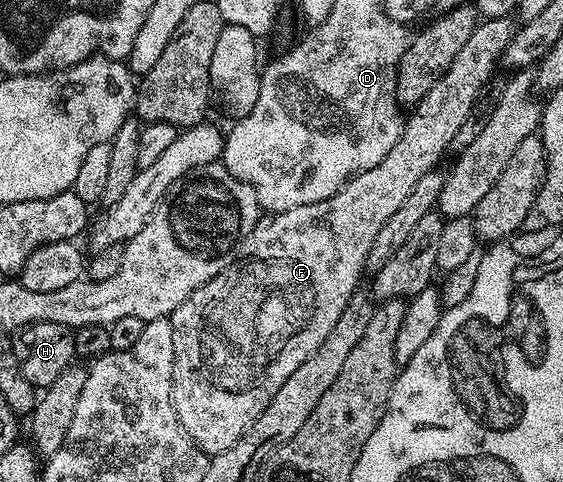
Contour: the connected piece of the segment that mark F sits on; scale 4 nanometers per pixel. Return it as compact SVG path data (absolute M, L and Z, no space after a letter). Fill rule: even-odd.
M502 16L493 20L481 19L477 23L470 38L463 44L462 51L455 56L454 62L450 62L450 70L446 70L446 74L442 74L442 78L438 78L438 82L434 82L434 86L430 86L428 93L414 105L413 112L416 113L407 117L404 132L398 138L394 150L390 150L390 154L386 154L386 158L382 158L382 162L378 162L378 166L365 172L359 172L357 176L347 180L333 196L322 202L294 206L294 210L285 212L261 215L260 221L248 235L247 248L243 255L236 259L229 268L222 270L222 274L210 278L210 282L206 282L198 290L194 290L194 294L190 294L190 298L186 298L186 302L182 302L182 306L178 306L178 310L172 312L170 319L174 330L174 378L172 379L174 410L178 414L180 425L188 432L188 437L203 452L208 453L209 457L222 454L222 450L230 450L230 446L234 446L234 442L238 442L238 438L242 438L242 434L246 434L246 430L252 425L254 418L258 418L258 414L262 414L262 410L266 410L266 406L270 406L270 402L274 398L274 394L278 394L282 382L286 382L286 378L290 378L290 374L294 374L294 370L298 370L298 366L302 366L302 362L306 362L306 358L310 358L310 354L314 354L314 350L318 350L318 346L322 346L322 338L326 338L326 334L330 334L334 322L338 322L342 310L346 310L350 298L361 287L360 275L365 275L368 255L374 246L374 238L378 238L378 230L382 230L382 226L386 226L386 222L390 222L394 210L398 210L398 206L402 206L402 202L409 196L410 190L414 190L418 178L422 178L422 174L433 171L439 165L436 163L443 158L444 151L446 153L449 151L454 134L458 134L462 122L466 122L466 118L470 118L476 101L481 99L483 92L480 91L487 86L496 64L498 68L506 46L510 46L510 38L516 32L517 25L511 24L511 22L509 17Z

